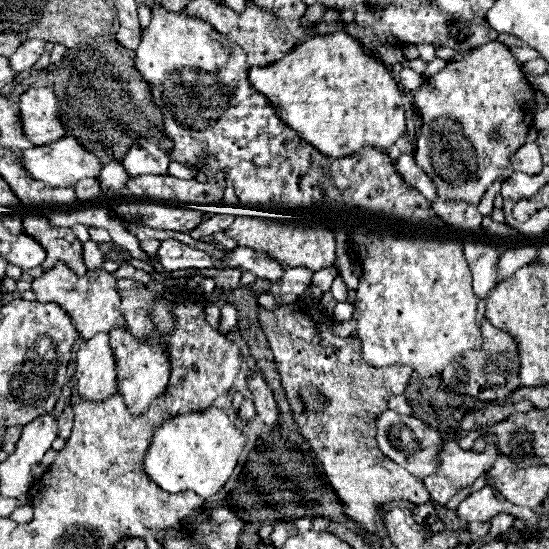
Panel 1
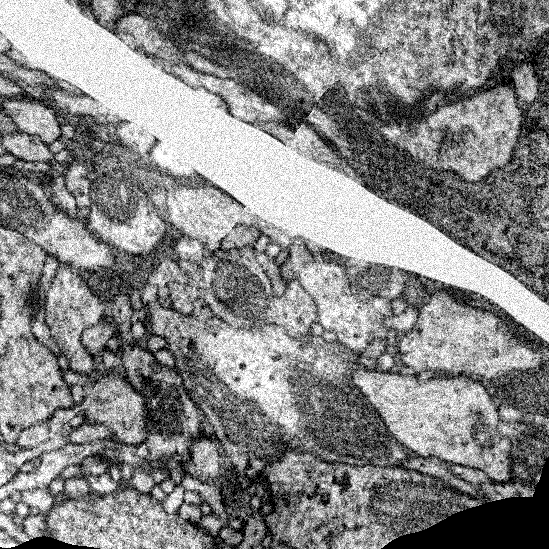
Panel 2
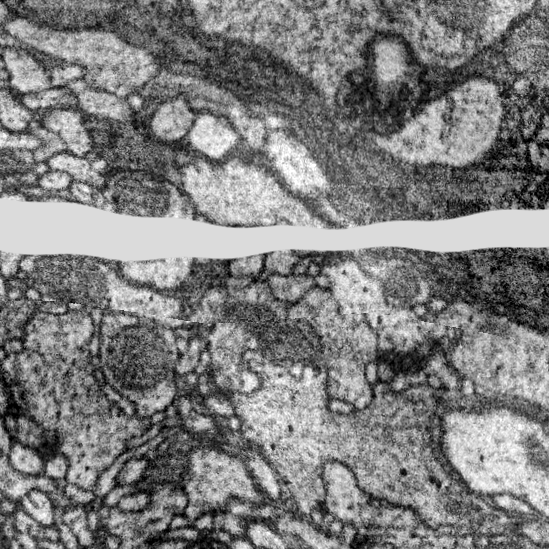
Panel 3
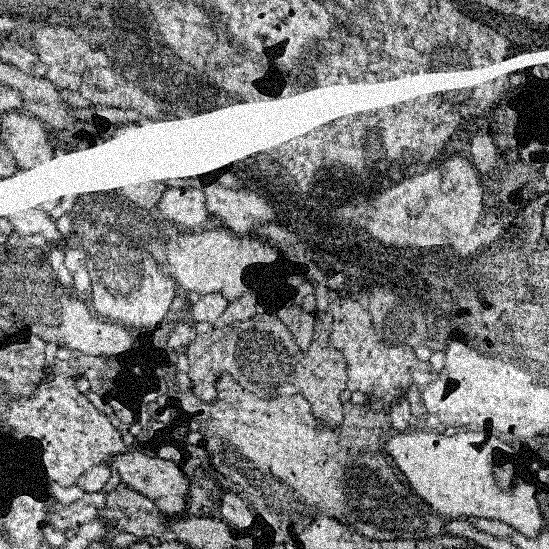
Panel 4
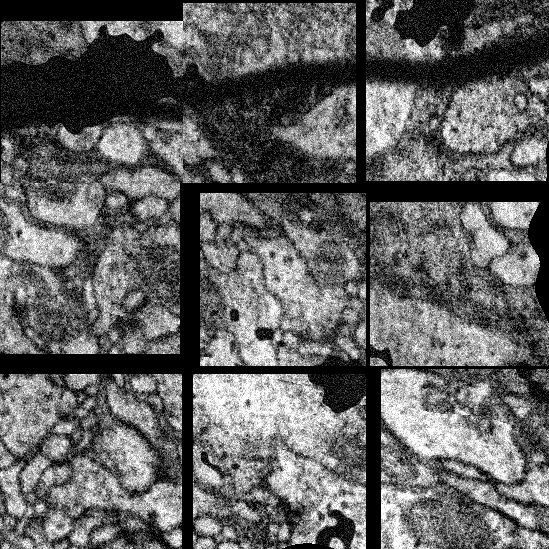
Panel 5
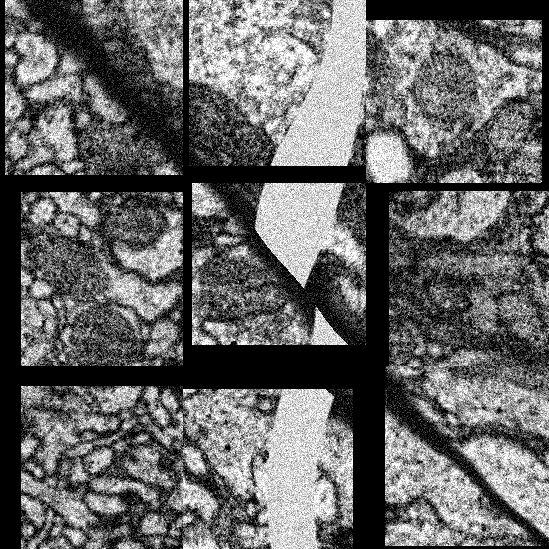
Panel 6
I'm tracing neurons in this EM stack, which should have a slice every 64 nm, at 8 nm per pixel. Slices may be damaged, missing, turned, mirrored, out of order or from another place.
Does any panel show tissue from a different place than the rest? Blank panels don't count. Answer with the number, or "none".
1

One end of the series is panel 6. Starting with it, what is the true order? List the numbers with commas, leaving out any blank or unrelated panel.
6, 3, 5, 4, 2

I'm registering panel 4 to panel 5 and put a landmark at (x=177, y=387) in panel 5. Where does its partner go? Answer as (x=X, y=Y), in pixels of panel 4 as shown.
(x=223, y=432)

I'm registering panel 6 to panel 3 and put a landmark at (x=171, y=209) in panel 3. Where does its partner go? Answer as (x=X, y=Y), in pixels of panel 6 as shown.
(x=167, y=236)

